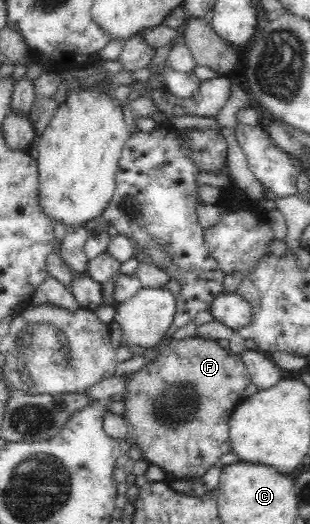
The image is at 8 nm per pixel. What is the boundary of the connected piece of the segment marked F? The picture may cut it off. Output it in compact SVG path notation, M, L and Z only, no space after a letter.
M198 335L186 337L180 340L172 340L171 344L164 348L152 361L148 362L141 370L129 373L125 377L125 388L122 393L121 402L124 404L123 418L126 422L128 431L127 441L136 444L137 448L142 452L143 459L148 461L149 465L156 465L164 472L170 473L176 479L200 480L207 473L213 464L218 464L220 456L231 450L229 437L229 421L234 408L243 400L247 385L252 383L250 374L242 362L242 358L236 352L224 350L216 340L203 338Z

